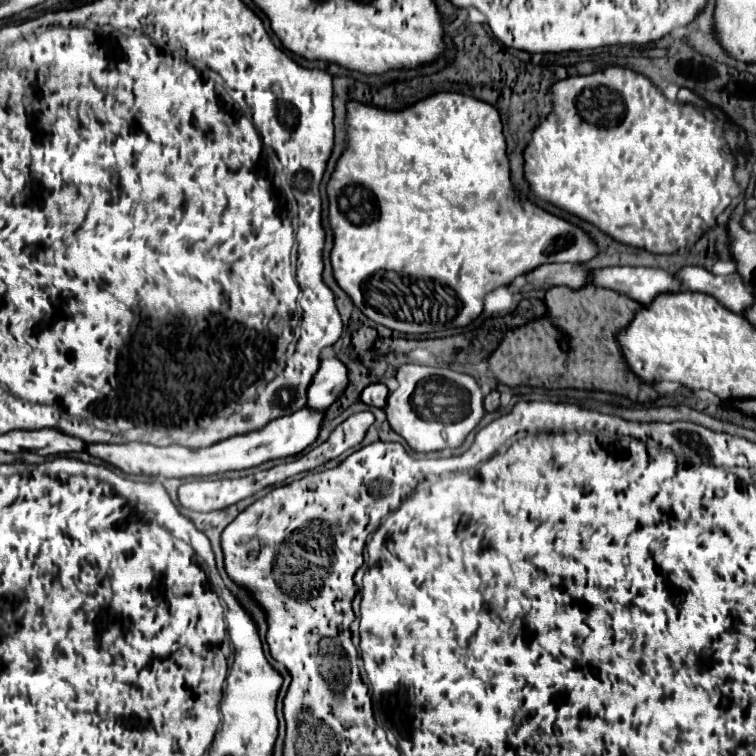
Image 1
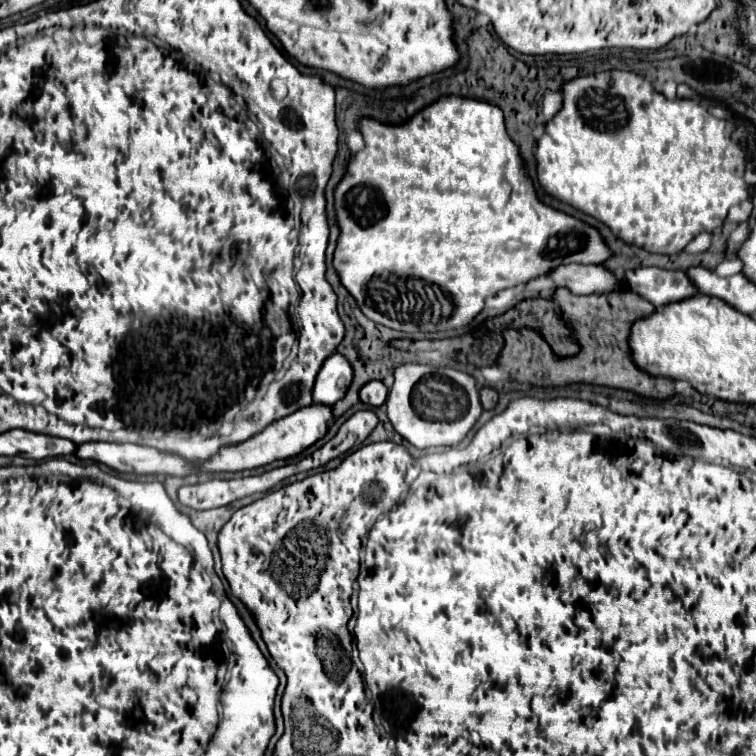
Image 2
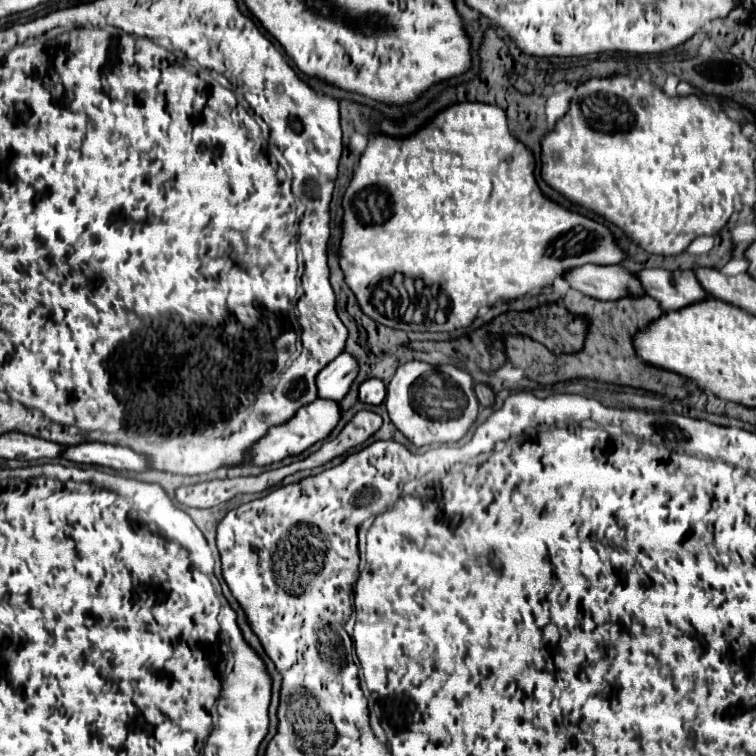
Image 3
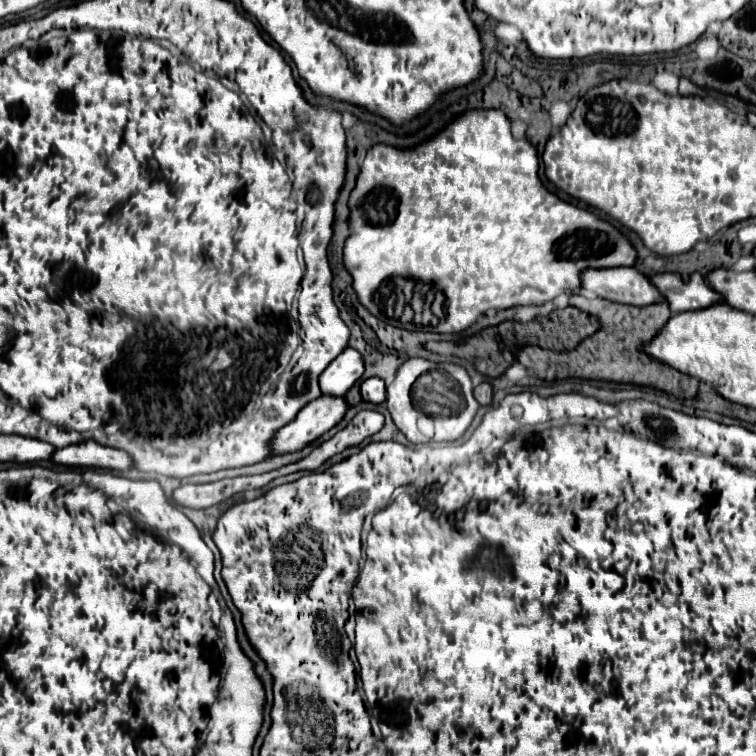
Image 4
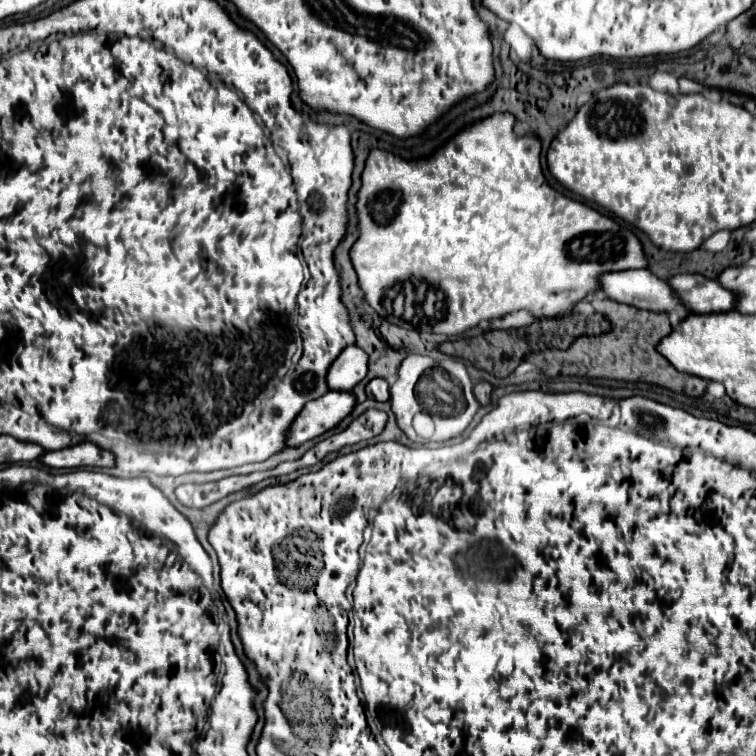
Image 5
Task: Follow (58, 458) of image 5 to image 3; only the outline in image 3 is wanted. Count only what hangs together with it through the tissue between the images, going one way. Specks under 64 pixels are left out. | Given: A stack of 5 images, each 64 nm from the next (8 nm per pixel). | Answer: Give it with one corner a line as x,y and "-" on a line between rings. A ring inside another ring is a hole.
84,442
84,444
68,446
60,456
76,464
92,464
92,466
104,466
112,470
126,470
126,472
148,470
144,456
130,452
130,448
114,446
114,444

